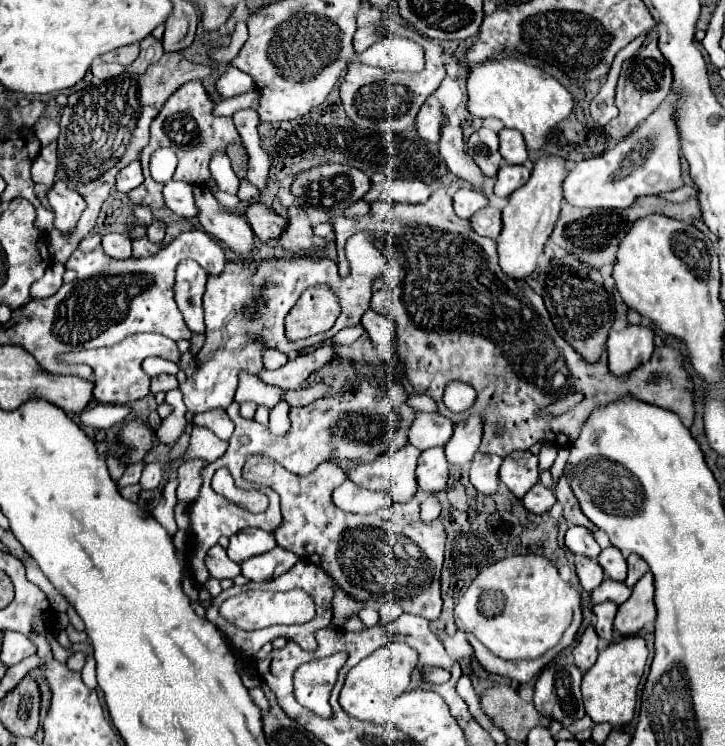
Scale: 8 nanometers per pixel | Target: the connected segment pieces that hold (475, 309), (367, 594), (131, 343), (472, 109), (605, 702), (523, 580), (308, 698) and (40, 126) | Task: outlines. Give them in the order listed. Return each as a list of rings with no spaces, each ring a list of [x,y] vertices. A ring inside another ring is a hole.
[[[447,188],[435,190],[435,192],[429,196],[429,200],[427,200],[425,204],[411,204],[411,206],[409,206],[409,204],[399,204],[399,202],[375,200],[375,202],[371,202],[369,214],[365,214],[365,216],[361,216],[361,218],[353,218],[353,220],[351,220],[351,218],[343,218],[343,216],[333,216],[333,218],[331,218],[331,224],[333,224],[333,230],[335,230],[337,260],[339,260],[339,272],[341,272],[341,276],[347,276],[347,274],[349,274],[349,264],[347,264],[345,254],[343,254],[345,240],[347,240],[351,234],[355,234],[357,230],[369,230],[369,232],[377,238],[377,246],[387,254],[389,264],[387,264],[385,272],[373,282],[371,308],[373,308],[375,312],[379,312],[379,314],[385,314],[387,318],[391,318],[391,320],[395,322],[395,326],[397,326],[397,352],[399,352],[401,360],[405,362],[405,372],[407,372],[407,376],[409,376],[409,382],[413,384],[413,388],[415,388],[417,394],[431,396],[431,398],[437,402],[439,414],[443,414],[443,416],[448,418],[449,410],[445,408],[441,398],[443,398],[443,390],[445,390],[445,386],[447,386],[449,380],[461,380],[461,382],[465,382],[465,384],[471,384],[471,386],[477,390],[475,406],[472,406],[469,412],[479,412],[479,414],[483,416],[483,442],[481,442],[481,452],[483,452],[483,454],[497,454],[497,456],[505,458],[505,456],[511,454],[513,450],[529,450],[533,444],[543,444],[543,442],[551,442],[551,444],[555,444],[555,446],[571,446],[571,444],[577,440],[579,430],[581,430],[583,422],[585,422],[585,418],[591,414],[591,410],[595,410],[597,406],[605,406],[605,404],[617,400],[617,398],[623,396],[625,392],[631,392],[637,400],[643,400],[643,402],[647,402],[647,404],[655,404],[655,406],[659,406],[659,408],[665,408],[665,410],[671,410],[671,412],[675,412],[675,414],[681,414],[681,422],[683,422],[687,428],[691,428],[693,418],[695,418],[693,380],[691,380],[689,372],[685,370],[685,366],[683,366],[683,354],[681,354],[677,348],[671,348],[671,346],[661,346],[661,348],[657,348],[657,350],[653,352],[653,356],[651,356],[649,362],[641,364],[639,368],[635,368],[633,372],[629,372],[627,376],[621,376],[621,378],[619,378],[619,376],[613,376],[613,374],[609,372],[607,356],[605,356],[605,354],[601,354],[601,360],[597,360],[597,364],[589,364],[587,360],[581,360],[581,356],[577,356],[577,352],[573,352],[573,346],[557,334],[557,330],[555,330],[555,326],[553,326],[553,322],[551,322],[551,318],[549,318],[549,312],[545,310],[543,298],[537,296],[537,294],[529,288],[527,282],[509,280],[509,278],[503,274],[503,270],[501,270],[499,264],[497,264],[497,244],[495,244],[495,240],[483,238],[483,236],[475,234],[475,232],[471,230],[469,220],[461,220],[461,218],[455,214],[455,210],[453,210],[453,200],[451,200],[451,196],[447,194]],[[569,388],[581,388],[581,390],[585,392],[585,398],[583,398],[581,404],[577,404],[573,410],[561,414],[559,418],[537,418],[537,412],[539,412],[543,406],[555,402],[555,400],[557,400],[559,396],[563,396]]]
[[[253,454],[245,462],[243,477],[251,482],[263,484],[273,488],[281,496],[281,514],[283,522],[277,530],[273,530],[273,536],[277,540],[277,546],[291,550],[301,560],[317,564],[321,570],[325,570],[333,582],[353,600],[363,604],[383,604],[383,602],[397,602],[401,604],[403,612],[423,616],[427,620],[437,620],[441,614],[441,568],[443,568],[443,552],[445,552],[445,528],[441,520],[433,520],[431,524],[425,524],[419,518],[419,506],[421,502],[417,498],[411,498],[405,504],[391,504],[389,508],[377,510],[373,514],[351,514],[339,510],[333,500],[331,492],[335,486],[339,486],[339,474],[343,470],[335,462],[323,462],[319,468],[315,468],[309,476],[297,476],[285,470],[281,464],[269,460],[263,454]]]
[[[133,334],[125,338],[123,342],[109,346],[109,348],[97,348],[87,352],[75,352],[75,354],[64,354],[60,357],[61,362],[81,362],[89,364],[95,372],[95,400],[105,404],[131,404],[135,400],[141,400],[149,394],[149,376],[143,372],[141,362],[147,356],[161,356],[167,360],[177,362],[179,350],[173,340],[161,336],[161,334]]]
[[[513,56],[489,58],[471,68],[467,94],[469,114],[477,118],[497,118],[505,124],[505,128],[519,130],[529,150],[539,150],[545,142],[549,142],[555,126],[565,120],[573,108],[573,96],[553,76]]]
[[[623,636],[617,642],[611,642],[607,648],[599,652],[597,662],[583,674],[581,690],[587,716],[593,722],[609,722],[615,728],[621,728],[633,720],[635,702],[637,702],[637,686],[641,682],[647,660],[647,646],[641,636]]]
[[[525,554],[525,556],[507,556],[497,564],[483,568],[477,574],[477,578],[471,582],[467,592],[459,598],[453,614],[463,624],[465,632],[473,634],[467,638],[475,650],[475,658],[487,672],[505,678],[511,676],[511,680],[517,682],[529,682],[533,676],[537,676],[543,670],[543,666],[559,650],[563,650],[575,640],[575,634],[581,626],[579,602],[581,602],[579,592],[559,576],[557,568],[545,556]],[[497,656],[505,660],[497,660]],[[537,656],[541,656],[541,660],[519,660],[519,658],[537,658]]]
[[[339,652],[335,656],[311,660],[299,666],[295,672],[295,698],[299,700],[299,704],[323,718],[331,716],[329,694],[345,660],[347,656]]]
[[[41,116],[35,122],[33,130],[35,130],[35,136],[41,140],[43,146],[47,146],[49,140],[55,140],[59,136],[59,124],[55,120],[51,120],[51,118],[45,118],[45,116]]]

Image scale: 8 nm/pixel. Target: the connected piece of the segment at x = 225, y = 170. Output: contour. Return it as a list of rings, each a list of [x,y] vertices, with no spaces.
[[[217,152],[217,156],[213,156],[213,162],[211,164],[211,176],[213,180],[217,182],[217,186],[223,190],[223,192],[229,192],[229,194],[235,194],[237,192],[237,176],[229,164],[229,158],[221,152]]]

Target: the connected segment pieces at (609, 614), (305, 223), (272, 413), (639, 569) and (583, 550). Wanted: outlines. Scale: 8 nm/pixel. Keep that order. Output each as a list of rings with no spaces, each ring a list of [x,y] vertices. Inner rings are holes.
[[[603,602],[603,604],[593,606],[593,612],[595,612],[595,630],[597,630],[599,638],[603,638],[605,642],[611,642],[613,618],[615,618],[615,612],[617,612],[617,604]]]
[[[289,208],[289,220],[285,226],[285,232],[273,240],[285,250],[309,250],[309,248],[321,248],[327,244],[327,238],[319,238],[313,234],[313,222],[307,218],[305,210],[301,208]]]
[[[281,402],[281,404],[275,404],[269,411],[269,424],[268,428],[270,432],[277,436],[285,435],[285,432],[289,430],[289,404],[287,402]]]
[[[629,554],[627,566],[629,566],[629,574],[627,574],[625,584],[627,584],[629,588],[633,588],[633,584],[649,570],[649,566],[647,566],[647,562],[645,562],[641,556],[637,556],[637,554]]]
[[[571,526],[565,534],[565,546],[573,552],[573,554],[579,554],[579,556],[587,556],[587,558],[595,558],[601,548],[599,544],[595,542],[593,534],[583,528],[583,526]]]

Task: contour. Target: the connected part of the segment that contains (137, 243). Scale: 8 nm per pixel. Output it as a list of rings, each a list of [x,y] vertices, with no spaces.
[[[147,236],[133,240],[133,258],[153,256],[157,250],[161,250],[161,244],[153,244],[151,240],[147,240]]]

